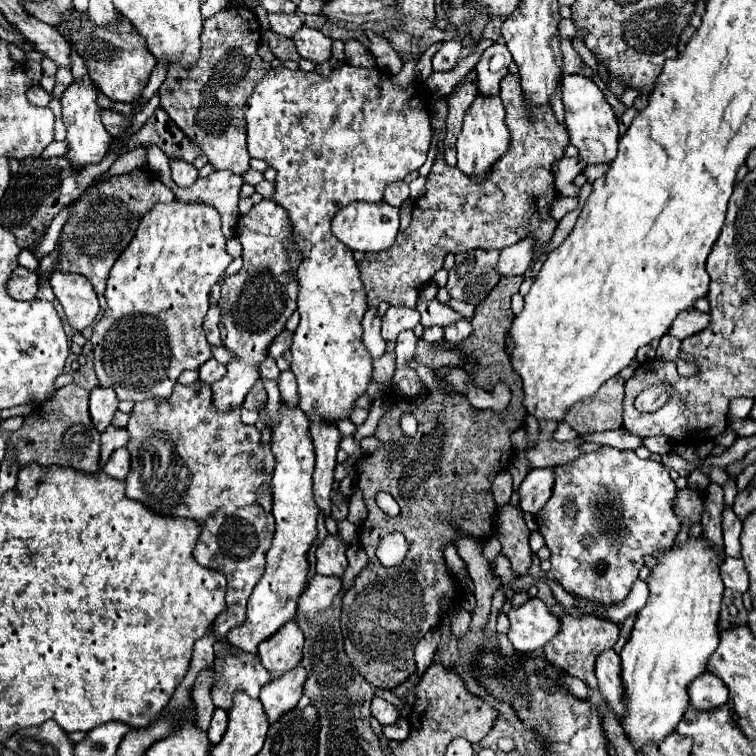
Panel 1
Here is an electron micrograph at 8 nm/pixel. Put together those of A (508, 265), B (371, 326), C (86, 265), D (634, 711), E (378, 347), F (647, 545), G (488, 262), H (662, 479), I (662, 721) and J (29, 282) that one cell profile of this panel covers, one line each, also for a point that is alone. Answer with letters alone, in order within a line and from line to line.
A
B E
C
D I
F H
G
J

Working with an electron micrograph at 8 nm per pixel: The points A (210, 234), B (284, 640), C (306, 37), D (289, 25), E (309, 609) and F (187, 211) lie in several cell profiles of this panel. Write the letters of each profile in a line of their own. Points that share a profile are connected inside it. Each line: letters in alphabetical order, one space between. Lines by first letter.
A F
B
C
D
E

